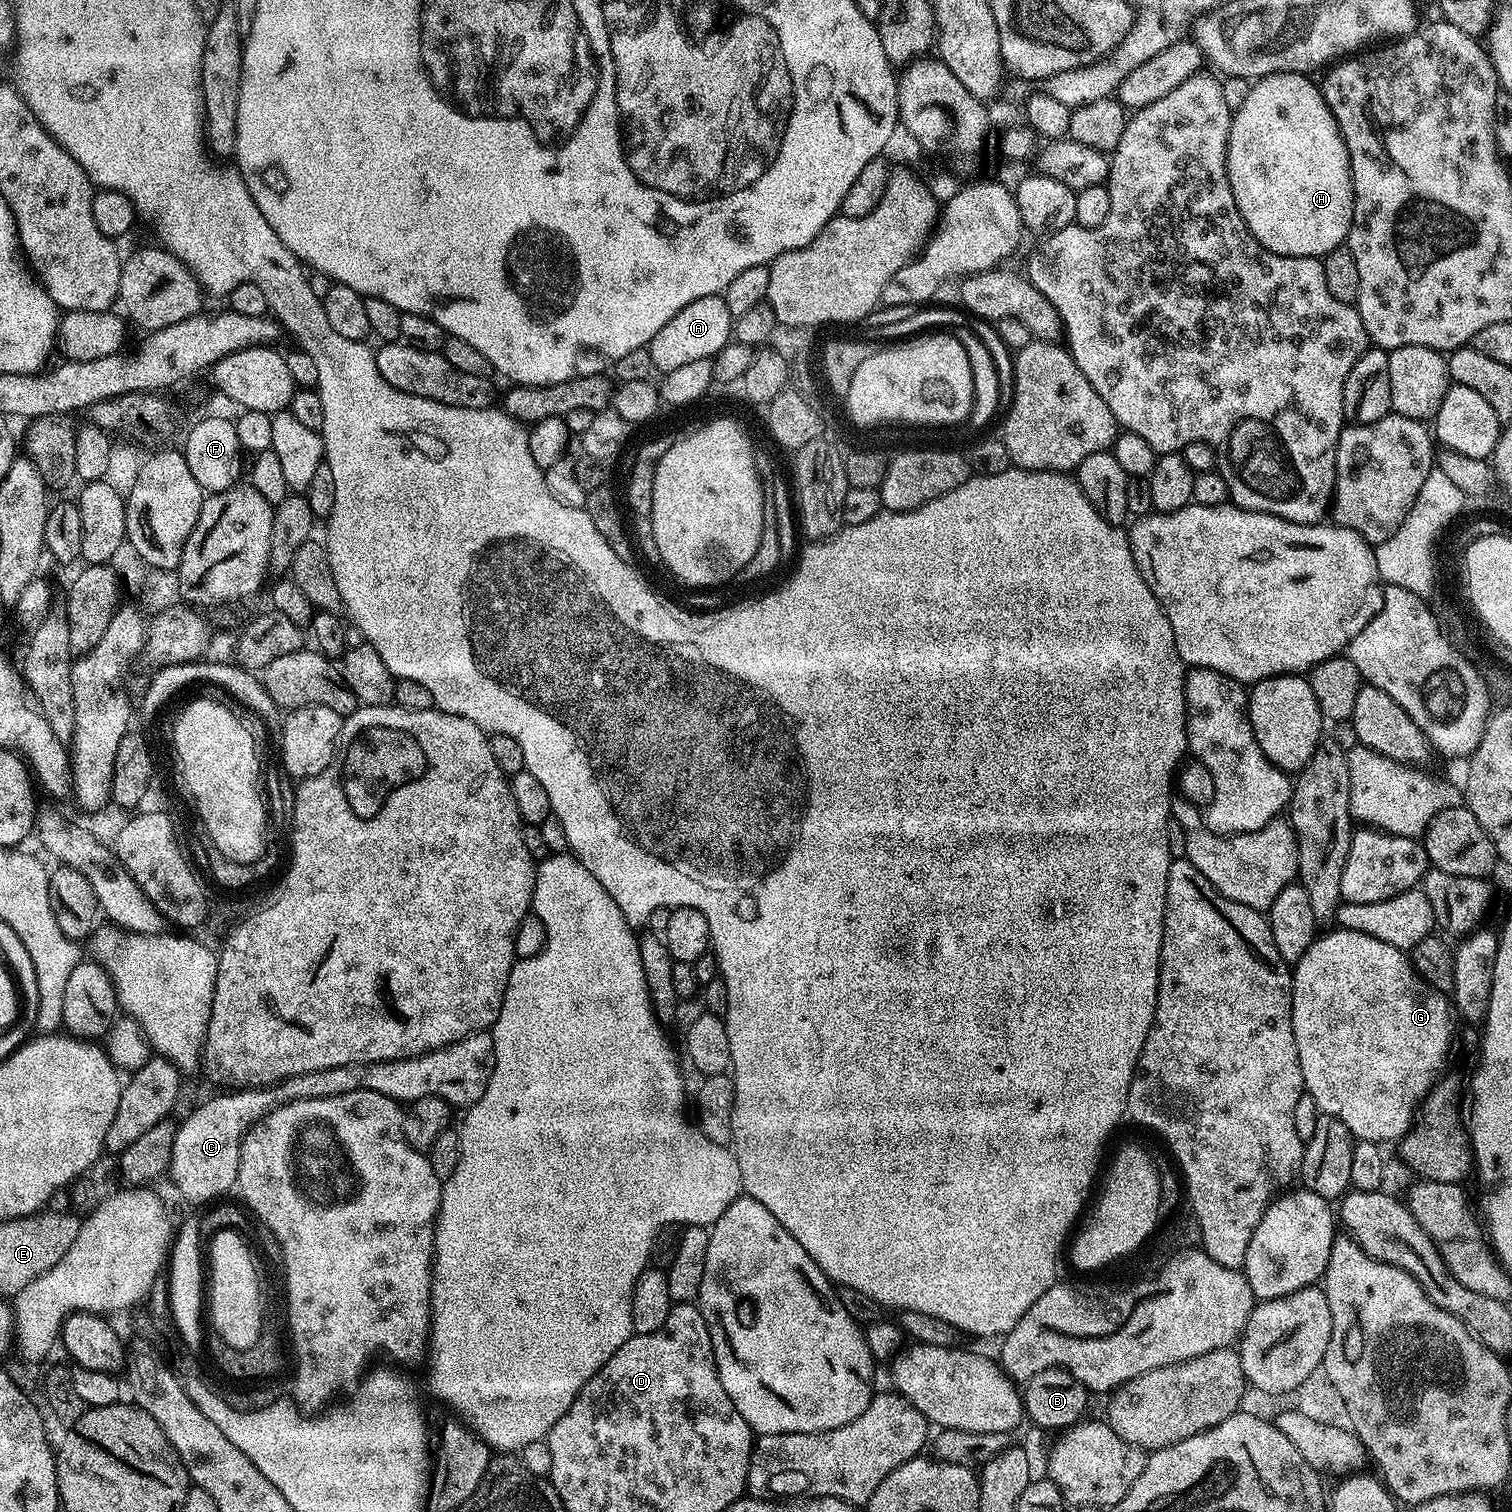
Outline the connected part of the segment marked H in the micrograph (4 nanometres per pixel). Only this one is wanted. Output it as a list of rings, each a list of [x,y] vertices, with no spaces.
[[[1279,72],[1273,76],[1261,76],[1251,85],[1252,88],[1244,96],[1240,105],[1235,105],[1232,113],[1232,125],[1228,130],[1228,148],[1225,150],[1226,166],[1230,178],[1230,190],[1234,194],[1234,202],[1246,222],[1246,226],[1254,234],[1254,238],[1263,248],[1269,248],[1280,256],[1314,256],[1322,258],[1330,250],[1341,247],[1347,241],[1348,231],[1352,225],[1354,214],[1354,190],[1352,189],[1352,171],[1350,158],[1346,150],[1346,142],[1340,133],[1334,114],[1326,106],[1324,96],[1319,87],[1311,84],[1307,75],[1298,72]]]

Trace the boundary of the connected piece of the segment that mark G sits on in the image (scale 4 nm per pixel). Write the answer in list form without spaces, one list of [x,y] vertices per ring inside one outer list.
[[[1337,927],[1336,932],[1328,932],[1325,934],[1317,935],[1316,939],[1312,941],[1311,946],[1306,950],[1306,954],[1302,954],[1302,958],[1292,968],[1292,1025],[1294,1026],[1294,1042],[1298,1046],[1298,1062],[1302,1066],[1302,1078],[1304,1079],[1304,1090],[1307,1095],[1314,1098],[1317,1109],[1323,1115],[1333,1116],[1342,1121],[1347,1128],[1352,1132],[1353,1137],[1357,1141],[1370,1140],[1373,1142],[1385,1142],[1384,1140],[1399,1141],[1403,1136],[1408,1133],[1409,1128],[1412,1127],[1417,1115],[1418,1109],[1424,1103],[1424,1099],[1428,1097],[1428,1091],[1434,1087],[1436,1081],[1440,1079],[1444,1068],[1448,1064],[1448,1051],[1452,1048],[1452,1020],[1454,1021],[1454,1008],[1450,1003],[1449,997],[1445,993],[1440,992],[1436,988],[1431,988],[1429,984],[1424,981],[1416,969],[1412,966],[1412,961],[1405,953],[1401,952],[1399,948],[1390,946],[1386,942],[1378,942],[1378,938],[1374,938],[1370,934],[1358,934],[1354,930],[1346,930],[1342,927]]]

